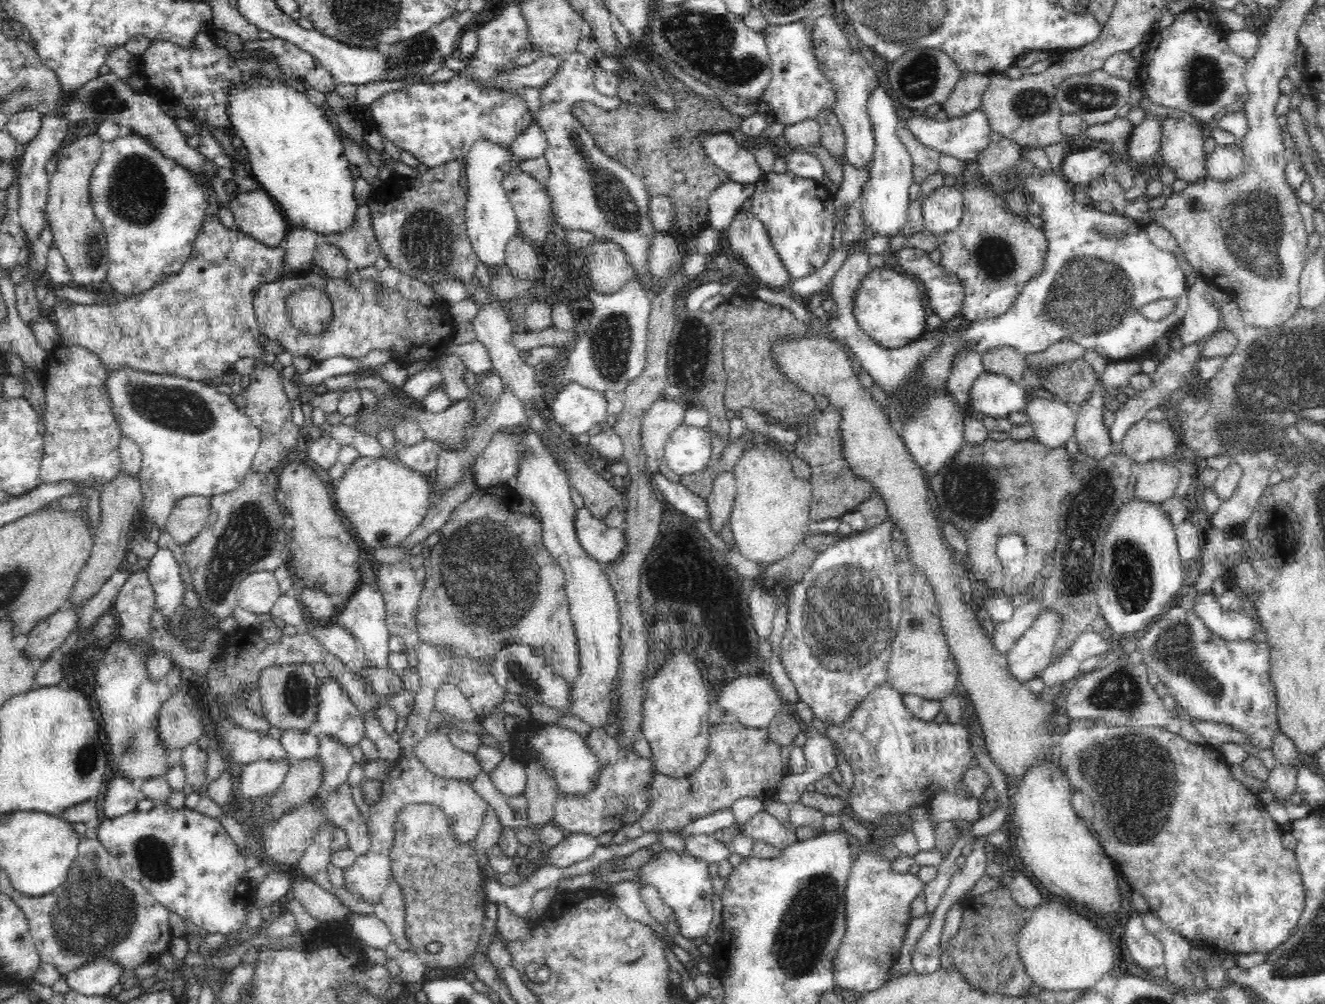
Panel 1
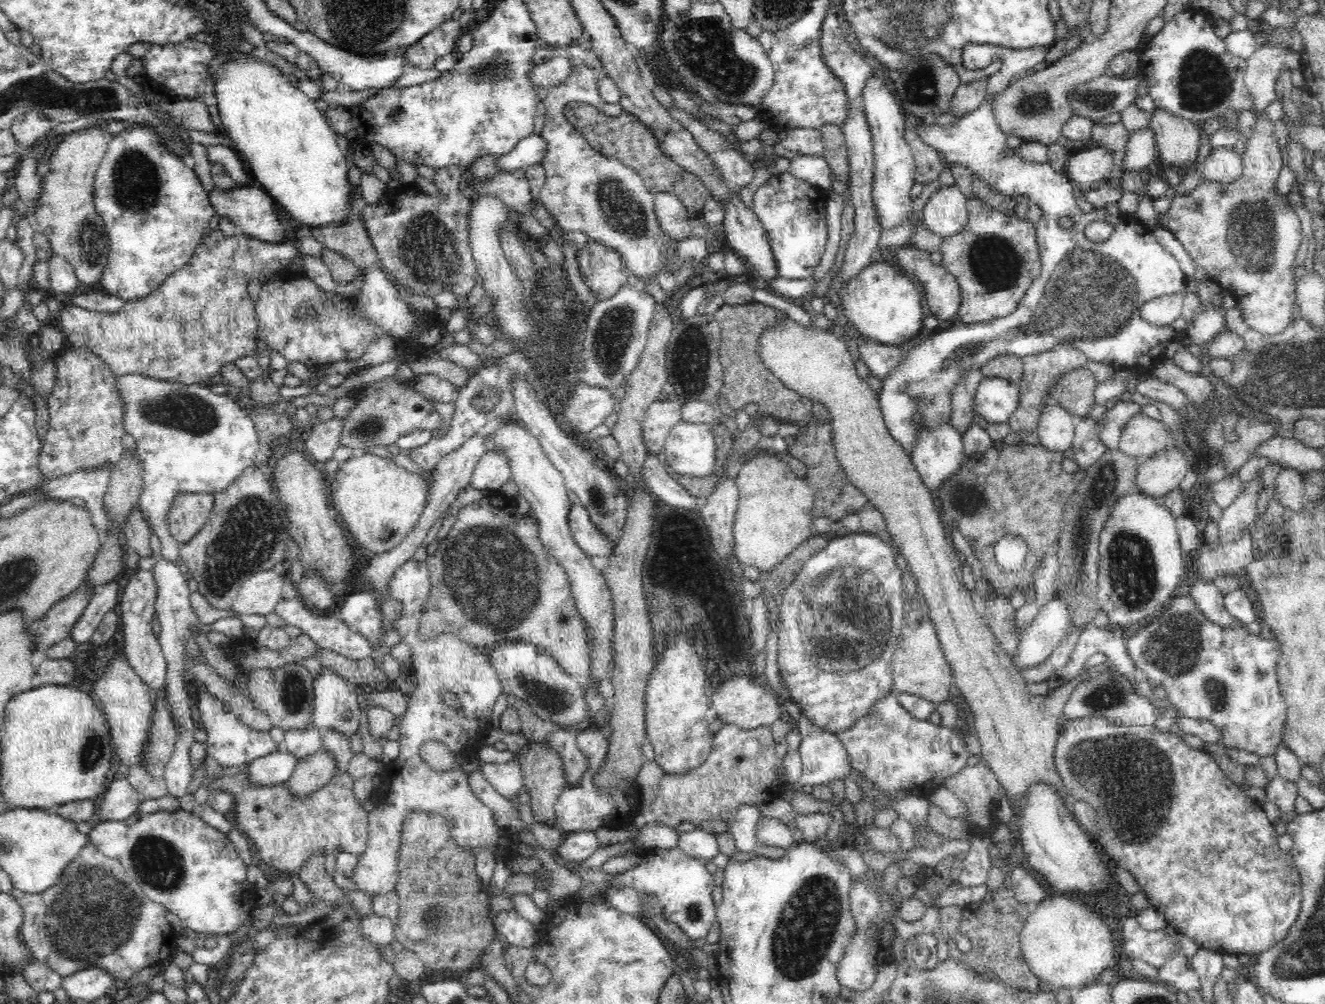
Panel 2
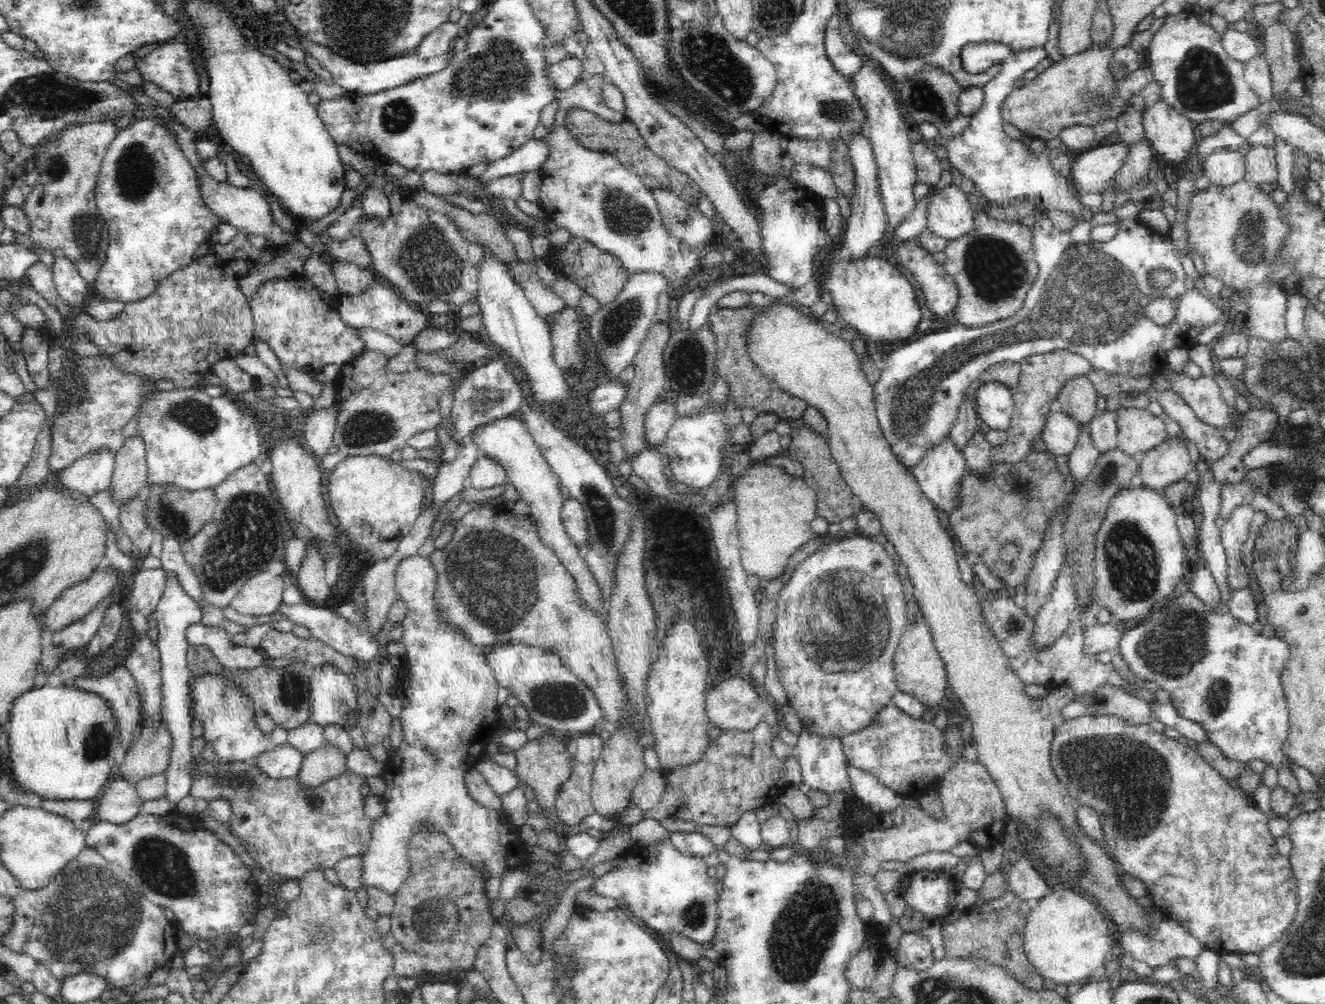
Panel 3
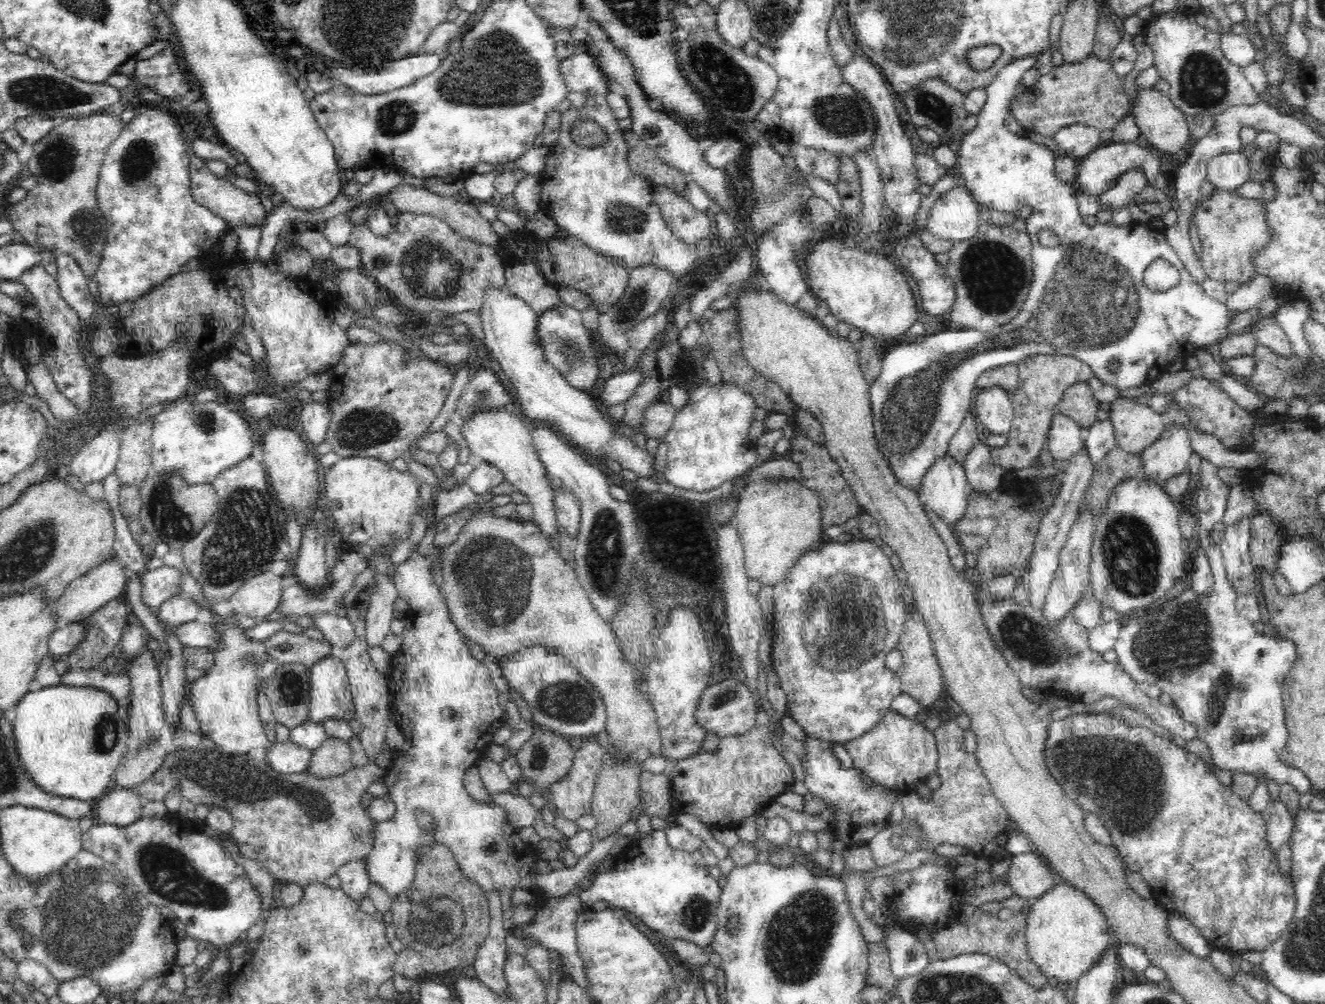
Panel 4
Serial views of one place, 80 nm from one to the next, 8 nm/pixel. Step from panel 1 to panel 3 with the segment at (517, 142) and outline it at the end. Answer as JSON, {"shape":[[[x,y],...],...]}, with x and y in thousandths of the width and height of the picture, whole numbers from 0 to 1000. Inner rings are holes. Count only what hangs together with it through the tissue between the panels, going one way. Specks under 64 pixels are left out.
{"shape":[[[400,138],[395,141],[389,151],[382,157],[368,162],[365,172],[361,177],[364,183],[369,183],[371,179],[386,174],[395,174],[398,171],[408,169],[414,153],[414,142],[411,138]]]}

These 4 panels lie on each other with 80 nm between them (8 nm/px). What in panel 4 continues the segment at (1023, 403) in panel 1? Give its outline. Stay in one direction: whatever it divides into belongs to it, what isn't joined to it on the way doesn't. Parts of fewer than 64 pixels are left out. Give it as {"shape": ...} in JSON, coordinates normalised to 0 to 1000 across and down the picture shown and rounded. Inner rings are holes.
{"shape":[[[753,383],[737,388],[735,392],[737,420],[749,432],[760,434],[762,431],[765,413],[762,393]]]}

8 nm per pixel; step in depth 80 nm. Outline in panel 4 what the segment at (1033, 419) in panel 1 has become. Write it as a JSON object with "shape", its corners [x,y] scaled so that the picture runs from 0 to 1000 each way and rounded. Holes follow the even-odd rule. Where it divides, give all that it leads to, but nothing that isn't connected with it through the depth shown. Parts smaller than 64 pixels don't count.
{"shape":[[[796,413],[790,430],[790,442],[796,458],[805,460],[806,456],[816,450],[819,443],[819,429],[806,414]]]}

